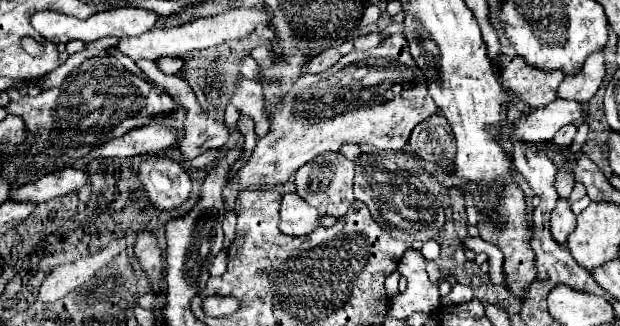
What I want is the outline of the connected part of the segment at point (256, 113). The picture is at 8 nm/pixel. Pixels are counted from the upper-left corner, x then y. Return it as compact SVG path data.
M240 77L240 83L230 99L230 103L244 115L248 115L250 119L254 119L256 123L256 135L264 137L264 133L268 133L270 129L270 121L268 121L268 113L264 109L264 93L262 93L262 85L258 85L256 81L244 79Z

